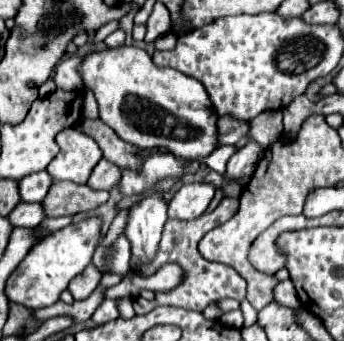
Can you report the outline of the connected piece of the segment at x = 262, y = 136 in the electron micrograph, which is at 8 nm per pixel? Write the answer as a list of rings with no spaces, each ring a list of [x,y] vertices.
[[[269,110],[261,112],[257,118],[251,120],[251,138],[259,142],[263,148],[269,144],[277,142],[283,134],[283,124],[281,124],[281,110]]]

